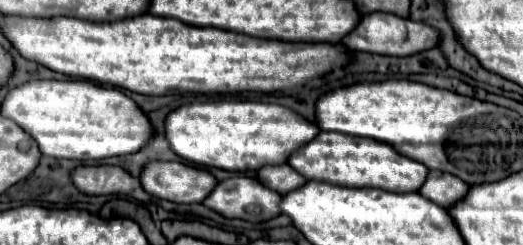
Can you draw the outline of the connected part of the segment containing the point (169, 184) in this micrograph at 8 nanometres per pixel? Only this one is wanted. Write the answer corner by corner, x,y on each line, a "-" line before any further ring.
147,161
139,181
149,195
173,203
199,203
217,183
209,171
181,161

